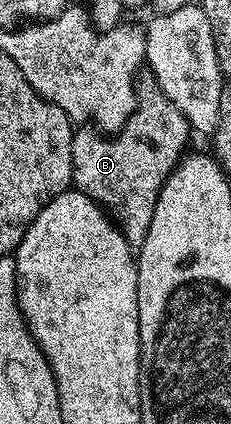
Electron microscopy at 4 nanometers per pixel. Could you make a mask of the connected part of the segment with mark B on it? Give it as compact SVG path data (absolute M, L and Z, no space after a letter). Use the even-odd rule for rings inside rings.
M148 79L138 82L135 114L118 133L100 135L91 127L80 129L73 139L74 188L106 210L132 250L137 251L145 243L149 223L153 223L161 187L188 152L187 140L193 137L191 124L163 94L158 81Z

